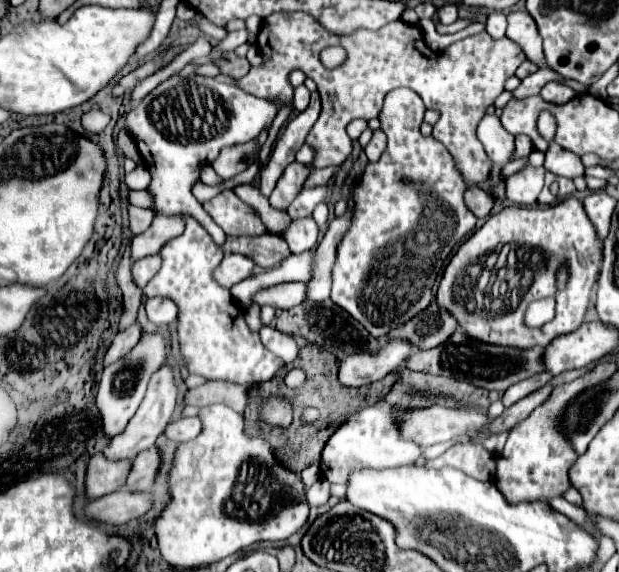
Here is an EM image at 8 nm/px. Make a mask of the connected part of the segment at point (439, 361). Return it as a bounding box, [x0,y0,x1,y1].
[405,329,545,391]

